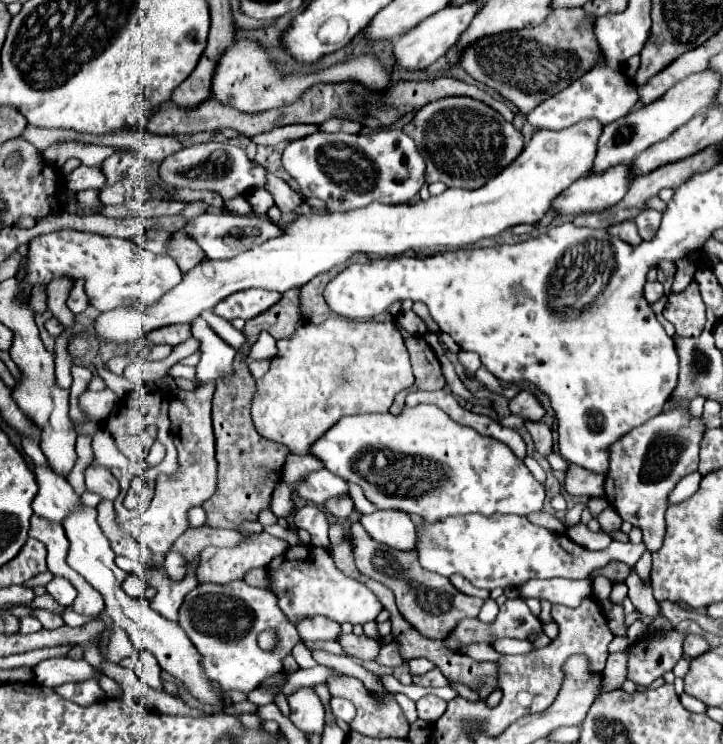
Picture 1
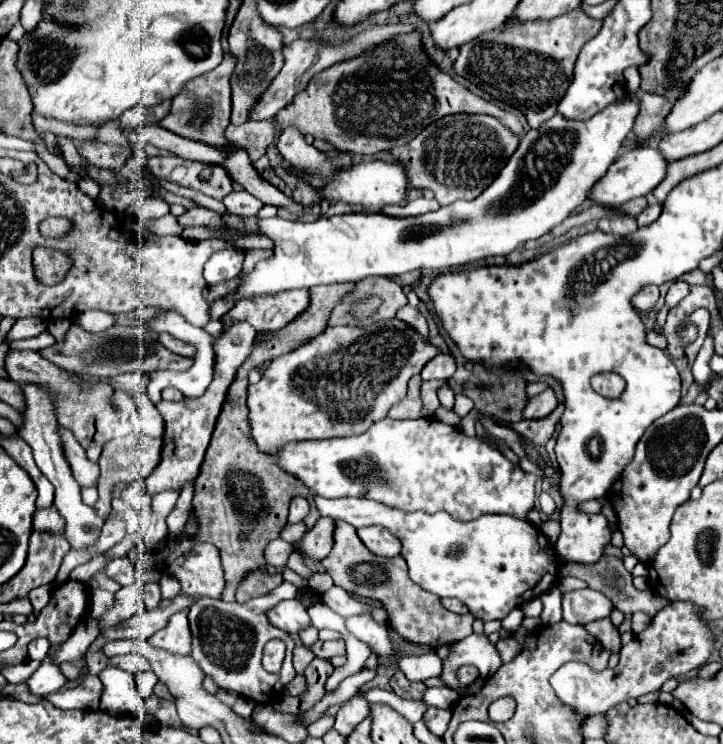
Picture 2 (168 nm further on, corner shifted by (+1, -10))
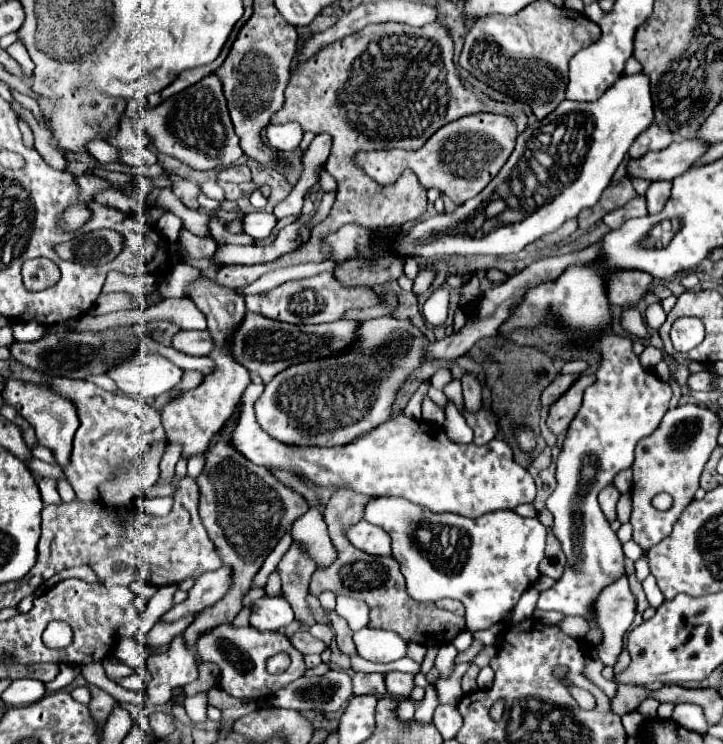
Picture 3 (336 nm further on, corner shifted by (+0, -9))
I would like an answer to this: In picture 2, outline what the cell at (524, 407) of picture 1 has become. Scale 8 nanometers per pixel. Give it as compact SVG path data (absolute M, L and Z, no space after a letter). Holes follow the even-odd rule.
M545 389L543 393L529 399L529 403L523 409L523 417L525 419L543 419L543 417L551 415L551 411L555 407L557 407L557 399L555 399L553 389Z

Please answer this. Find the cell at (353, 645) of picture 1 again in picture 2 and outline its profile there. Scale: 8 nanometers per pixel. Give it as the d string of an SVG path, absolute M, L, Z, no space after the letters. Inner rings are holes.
M339 639L339 641L317 641L313 645L313 653L317 657L323 657L323 659L329 659L329 657L335 657L335 655L345 655L345 641Z

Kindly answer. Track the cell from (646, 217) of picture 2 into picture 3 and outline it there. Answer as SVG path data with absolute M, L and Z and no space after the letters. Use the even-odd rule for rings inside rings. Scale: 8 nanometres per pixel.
M664 180L650 182L650 186L646 190L650 214L658 214L664 208L664 202L670 198L670 190L672 190L672 182L664 182Z

